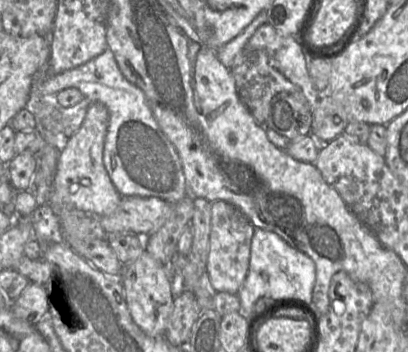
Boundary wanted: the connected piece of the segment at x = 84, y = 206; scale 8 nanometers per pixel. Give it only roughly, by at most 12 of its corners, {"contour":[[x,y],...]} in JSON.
{"contour":[[109,112],[64,139],[53,193],[95,217],[123,197],[103,163]]}

